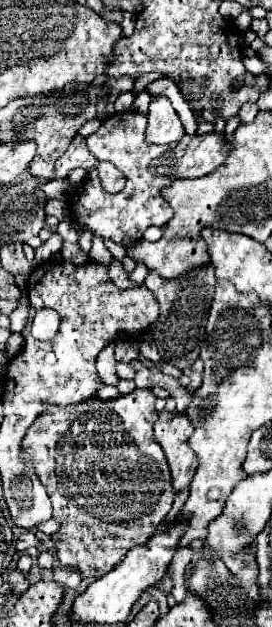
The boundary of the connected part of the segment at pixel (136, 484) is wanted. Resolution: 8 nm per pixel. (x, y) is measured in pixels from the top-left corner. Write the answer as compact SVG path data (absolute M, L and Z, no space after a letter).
M133 389L129 395L119 395L115 399L87 399L83 403L77 405L49 405L49 409L45 413L41 413L35 423L29 427L27 435L21 441L21 459L35 469L37 477L41 479L43 487L47 489L51 503L53 503L53 519L57 519L61 523L59 531L51 535L51 541L55 545L57 557L61 561L61 565L71 567L75 571L81 573L81 577L103 577L105 573L109 573L127 553L129 549L133 549L135 545L145 545L153 533L153 529L165 519L165 515L169 513L173 499L175 499L175 491L171 487L171 473L167 467L167 459L163 455L163 449L159 447L159 443L153 439L153 423L157 419L157 411L155 411L155 395L151 389Z

